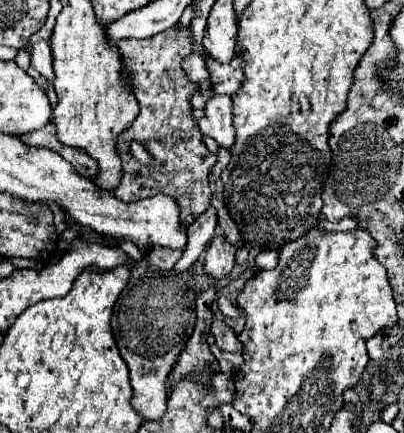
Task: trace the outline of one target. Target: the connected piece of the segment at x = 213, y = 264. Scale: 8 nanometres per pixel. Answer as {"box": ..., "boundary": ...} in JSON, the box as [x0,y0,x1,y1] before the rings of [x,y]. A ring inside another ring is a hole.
{"box":[205,240,235,278],"boundary":[[[227,240],[225,244],[209,244],[209,250],[205,254],[205,272],[223,278],[233,270],[235,264],[235,246],[231,246]]]}

